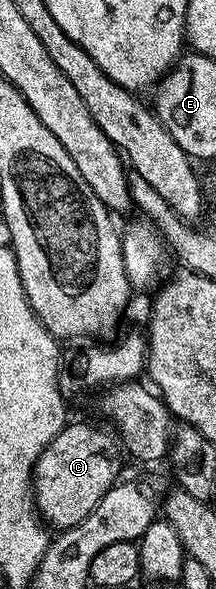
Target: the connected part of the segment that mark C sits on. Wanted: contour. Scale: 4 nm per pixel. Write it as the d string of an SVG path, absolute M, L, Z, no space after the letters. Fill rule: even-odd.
M75 422L64 426L63 431L41 452L33 471L33 497L36 511L44 523L57 526L60 531L73 525L93 512L98 501L120 477L119 452L121 442L110 429Z

